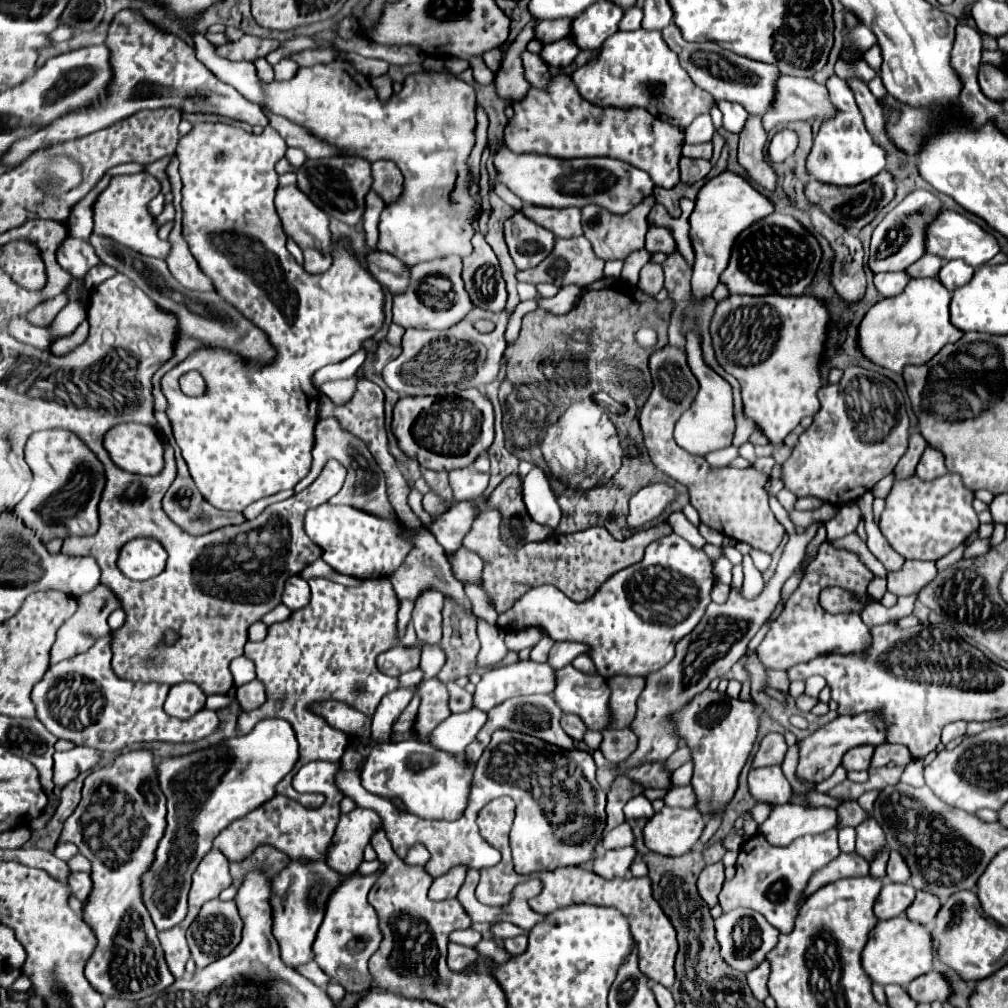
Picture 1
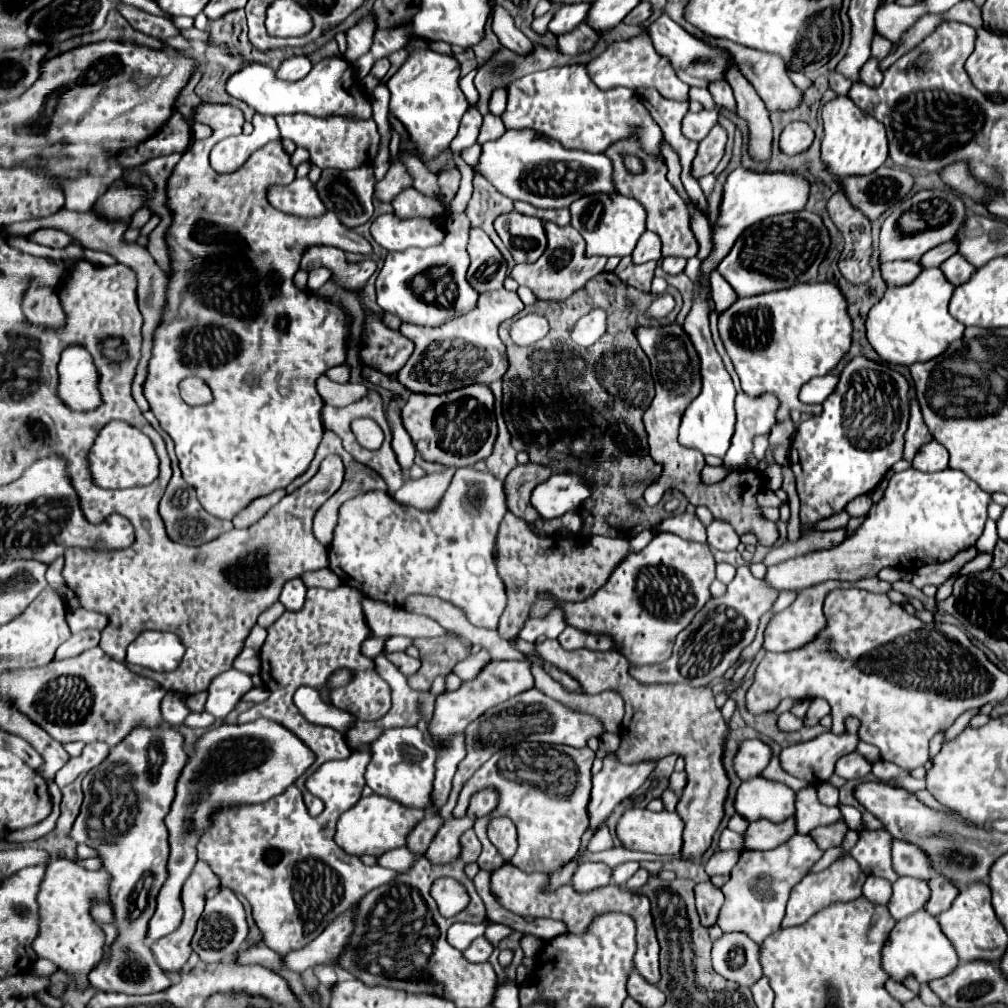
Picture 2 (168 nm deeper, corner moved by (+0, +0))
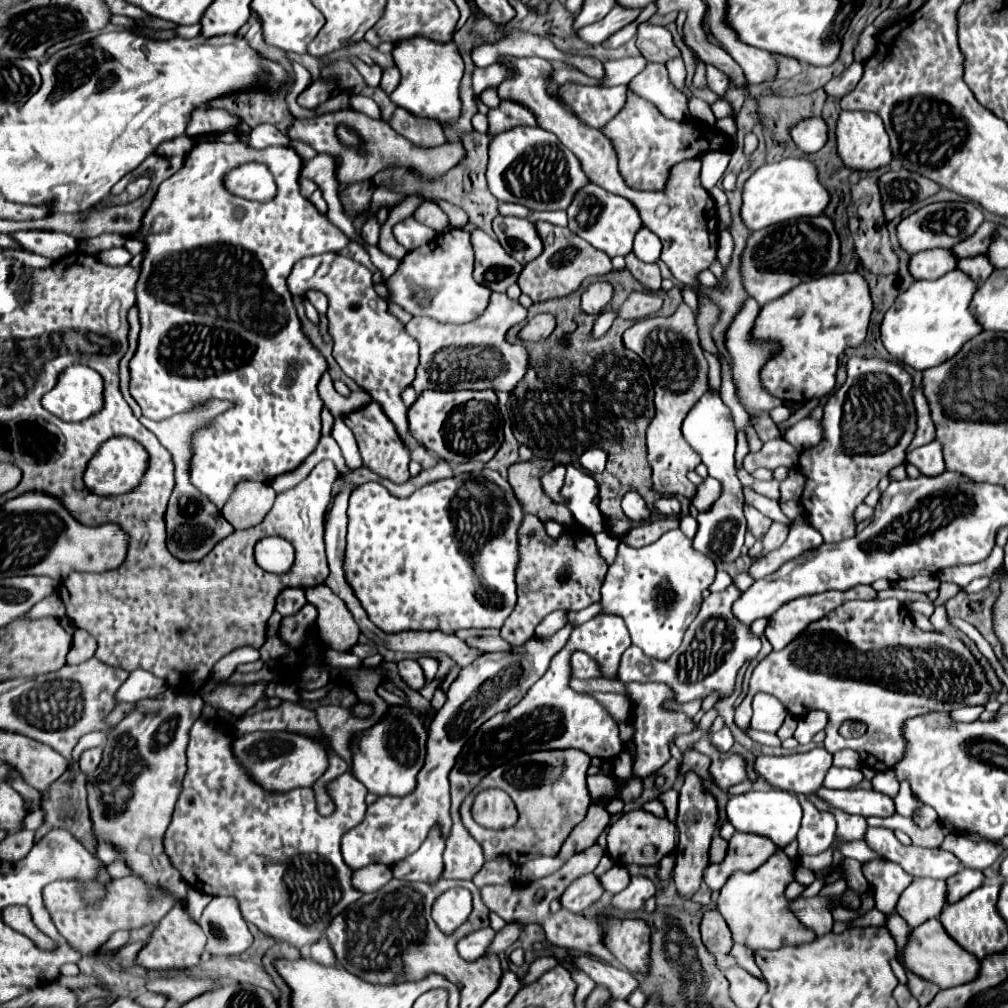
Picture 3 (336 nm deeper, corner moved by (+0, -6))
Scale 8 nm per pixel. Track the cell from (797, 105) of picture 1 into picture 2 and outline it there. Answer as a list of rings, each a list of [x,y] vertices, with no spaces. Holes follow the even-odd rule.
[[[709,36],[707,38],[713,46],[723,46],[725,50],[729,50],[733,54],[733,58],[737,60],[737,66],[739,70],[743,70],[743,76],[755,86],[757,94],[763,98],[763,102],[767,104],[767,108],[773,112],[773,110],[791,110],[795,106],[799,106],[801,102],[801,90],[793,86],[793,82],[789,80],[787,76],[787,66],[785,62],[777,56],[777,54],[769,54],[769,52],[761,52],[761,50],[753,50],[753,48],[747,48],[747,46],[741,46],[741,44],[735,44],[727,38],[713,38]]]

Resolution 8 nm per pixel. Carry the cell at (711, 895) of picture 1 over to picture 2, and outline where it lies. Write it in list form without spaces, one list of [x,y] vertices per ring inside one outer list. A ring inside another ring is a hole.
[[[701,882],[695,886],[695,898],[697,898],[697,912],[701,916],[701,922],[705,928],[717,924],[719,910],[723,906],[723,892],[715,888],[711,882]]]

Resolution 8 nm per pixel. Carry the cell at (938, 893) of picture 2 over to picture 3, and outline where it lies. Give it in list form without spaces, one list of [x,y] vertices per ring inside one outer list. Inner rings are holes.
[[[961,870],[955,876],[947,878],[947,902],[953,904],[979,888],[983,882],[983,872],[981,870]]]

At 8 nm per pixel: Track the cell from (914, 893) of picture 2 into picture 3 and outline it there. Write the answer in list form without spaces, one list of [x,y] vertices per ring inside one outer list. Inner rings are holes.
[[[915,878],[901,894],[895,912],[911,926],[917,928],[929,918],[941,914],[945,906],[945,880]]]

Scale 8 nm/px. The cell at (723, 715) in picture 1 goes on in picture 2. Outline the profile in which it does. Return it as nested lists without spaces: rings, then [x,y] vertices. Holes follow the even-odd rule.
[[[557,640],[535,644],[535,650],[545,662],[577,678],[583,692],[599,694],[603,690],[615,690],[623,696],[625,720],[621,728],[621,746],[617,750],[619,762],[657,762],[673,752],[685,758],[687,786],[677,804],[677,814],[685,822],[681,854],[685,860],[699,860],[711,846],[713,834],[721,824],[723,802],[729,788],[729,778],[721,764],[723,740],[729,726],[725,726],[721,710],[715,706],[713,692],[709,688],[693,688],[687,684],[641,684],[629,674],[629,662],[615,650],[563,650]]]

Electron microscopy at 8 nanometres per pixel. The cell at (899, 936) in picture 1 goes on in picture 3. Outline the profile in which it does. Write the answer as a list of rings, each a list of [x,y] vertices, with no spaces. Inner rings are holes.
[[[931,918],[927,922],[923,922],[921,926],[917,926],[911,936],[907,938],[907,944],[903,946],[903,952],[899,956],[899,962],[905,966],[905,970],[917,974],[923,980],[929,980],[933,984],[937,984],[939,988],[951,988],[951,986],[959,986],[965,984],[969,980],[973,980],[977,976],[979,970],[979,960],[965,952],[941,926],[939,918]]]

